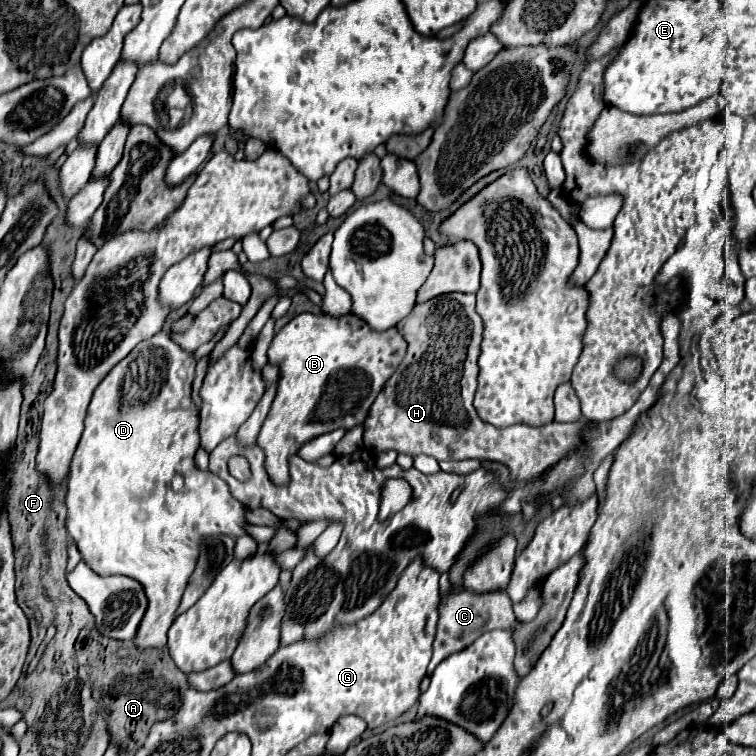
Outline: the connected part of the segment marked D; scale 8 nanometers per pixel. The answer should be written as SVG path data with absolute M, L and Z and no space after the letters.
M160 330L152 338L140 342L128 358L124 358L94 390L92 402L88 406L88 416L86 416L86 428L82 434L82 440L74 452L72 466L70 466L70 476L68 476L68 492L66 492L66 508L68 508L68 518L66 518L66 528L70 536L74 538L84 562L98 574L110 576L110 574L124 574L134 580L138 580L148 596L148 610L144 614L144 620L140 622L138 634L136 634L136 646L140 648L150 648L150 646L166 646L166 632L170 624L174 622L174 612L180 604L182 592L186 588L186 582L196 566L198 558L198 544L204 536L214 536L214 534L228 534L228 536L242 536L244 534L244 506L236 502L228 490L228 484L222 482L216 474L212 472L202 472L194 464L194 454L200 446L200 436L198 436L198 410L196 406L192 408L192 380L194 380L194 368L196 360L190 352L182 350L172 338L170 332Z

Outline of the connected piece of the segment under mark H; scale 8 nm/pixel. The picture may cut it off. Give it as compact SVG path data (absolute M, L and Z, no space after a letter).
M452 292L452 294L440 294L440 298L432 298L432 300L428 300L428 302L420 302L420 304L416 304L414 308L412 308L412 314L408 314L408 318L404 318L404 322L398 322L396 324L396 328L400 330L400 334L404 336L404 340L408 342L408 352L406 352L406 356L404 356L404 360L400 362L400 366L396 368L396 372L388 378L388 382L384 384L384 388L382 388L382 392L378 394L378 398L374 400L374 404L370 406L370 412L368 412L368 418L364 420L364 446L368 448L368 450L372 450L372 452L384 452L384 450L396 450L396 452L402 452L402 454L410 454L410 456L418 456L418 454L428 454L428 456L434 456L436 460L466 460L466 458L474 458L474 460L480 460L480 462L484 462L484 460L490 460L490 462L500 462L500 464L504 464L504 466L508 466L508 470L510 470L510 480L514 480L514 482L526 482L526 480L532 480L534 476L538 476L540 472L544 472L552 462L556 462L556 460L560 460L562 456L566 456L568 452L572 452L574 448L578 448L580 446L580 430L582 430L582 424L580 424L581 416L566 416L566 412L556 412L555 408L555 418L554 422L550 422L550 424L546 424L546 426L540 426L540 428L530 428L530 426L522 426L522 424L516 424L516 426L510 426L510 428L494 428L494 426L488 426L486 422L482 422L480 420L480 416L476 414L476 408L474 408L474 394L476 394L476 386L478 386L478 372L480 372L480 368L478 368L478 356L480 356L480 342L482 342L482 318L480 318L480 314L476 312L476 294L462 294L462 292Z

